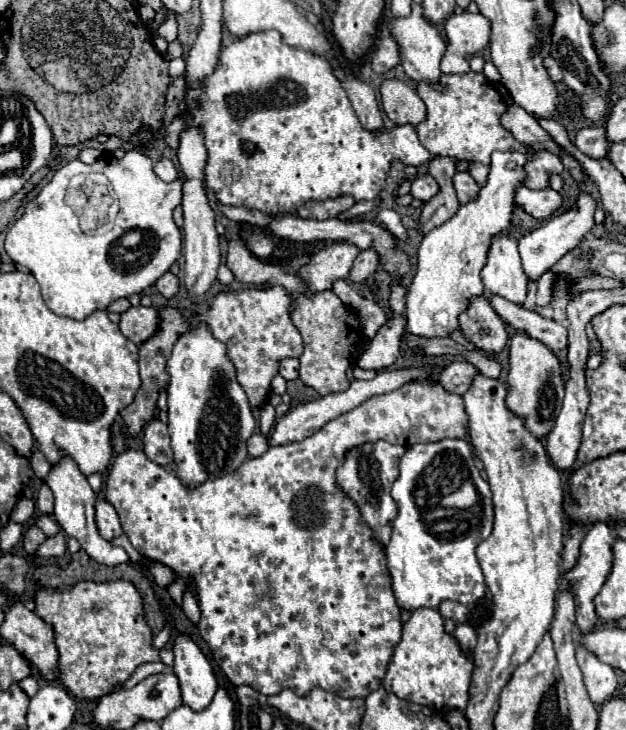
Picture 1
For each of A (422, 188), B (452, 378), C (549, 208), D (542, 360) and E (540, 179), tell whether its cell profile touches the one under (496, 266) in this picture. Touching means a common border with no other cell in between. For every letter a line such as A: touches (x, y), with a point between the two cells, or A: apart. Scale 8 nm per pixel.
A: apart
B: apart
C: apart
D: apart
E: apart

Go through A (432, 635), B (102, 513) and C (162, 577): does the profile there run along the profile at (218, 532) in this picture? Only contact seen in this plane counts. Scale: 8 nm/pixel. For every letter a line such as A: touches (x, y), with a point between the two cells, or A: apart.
A: touches (391, 656)
B: touches (115, 511)
C: touches (165, 565)

